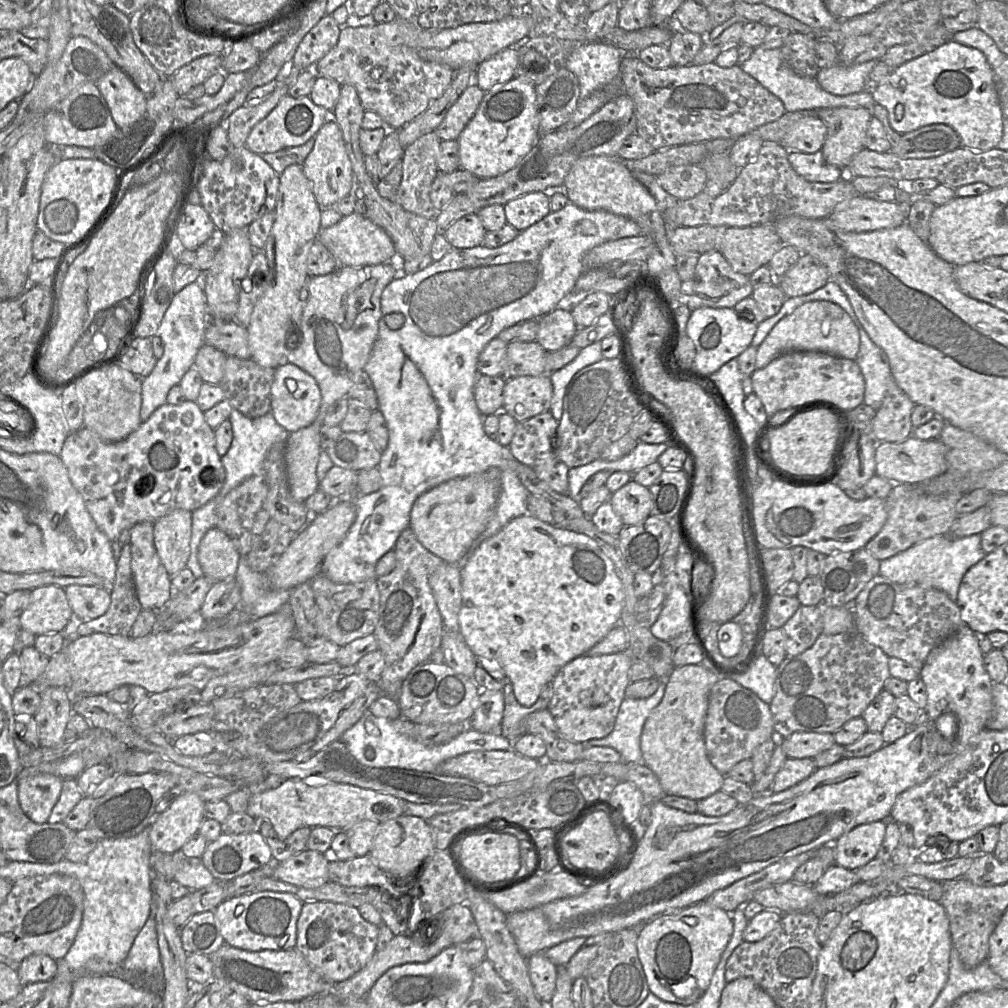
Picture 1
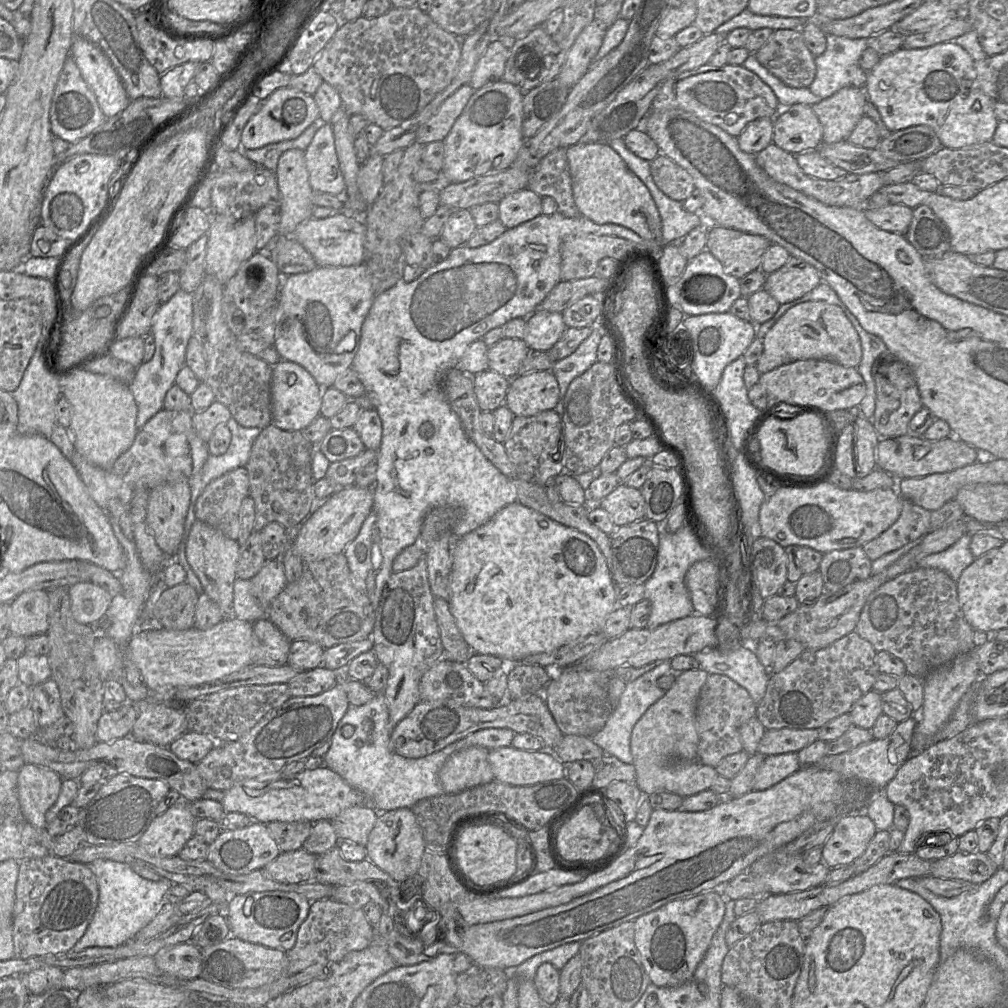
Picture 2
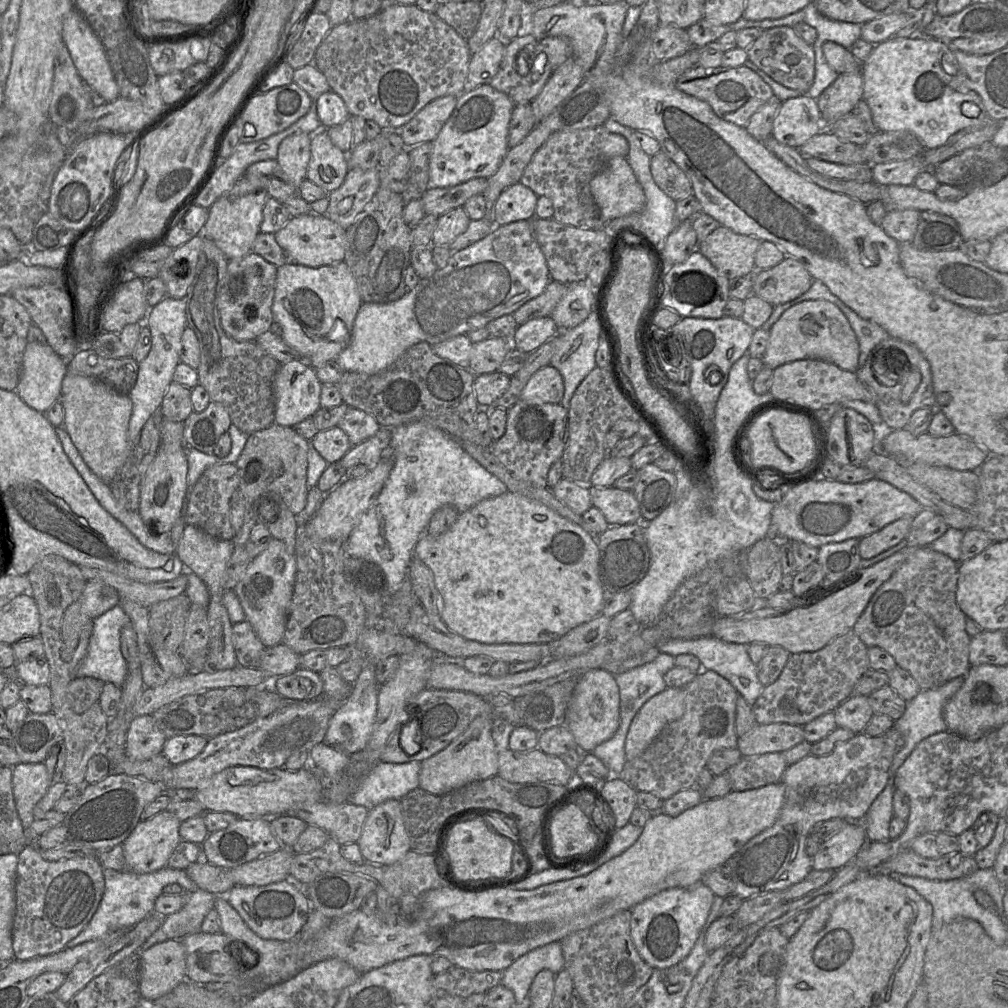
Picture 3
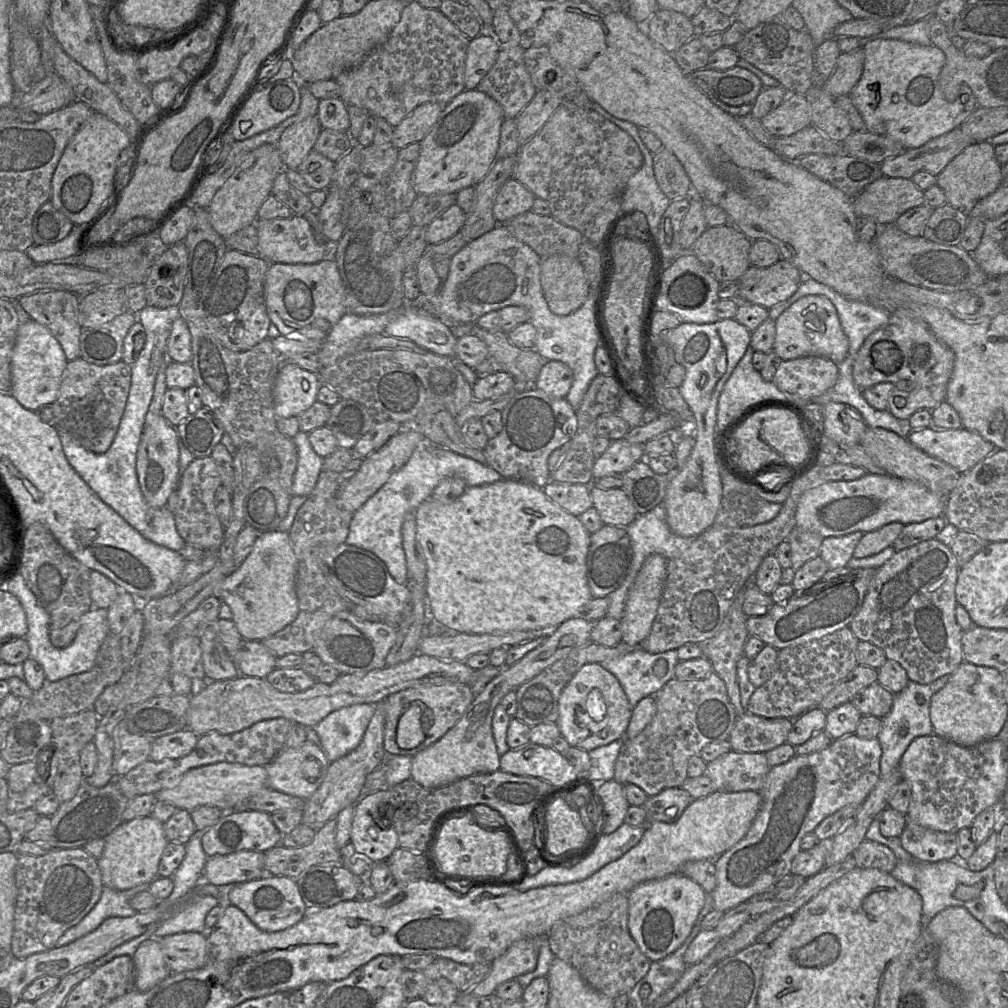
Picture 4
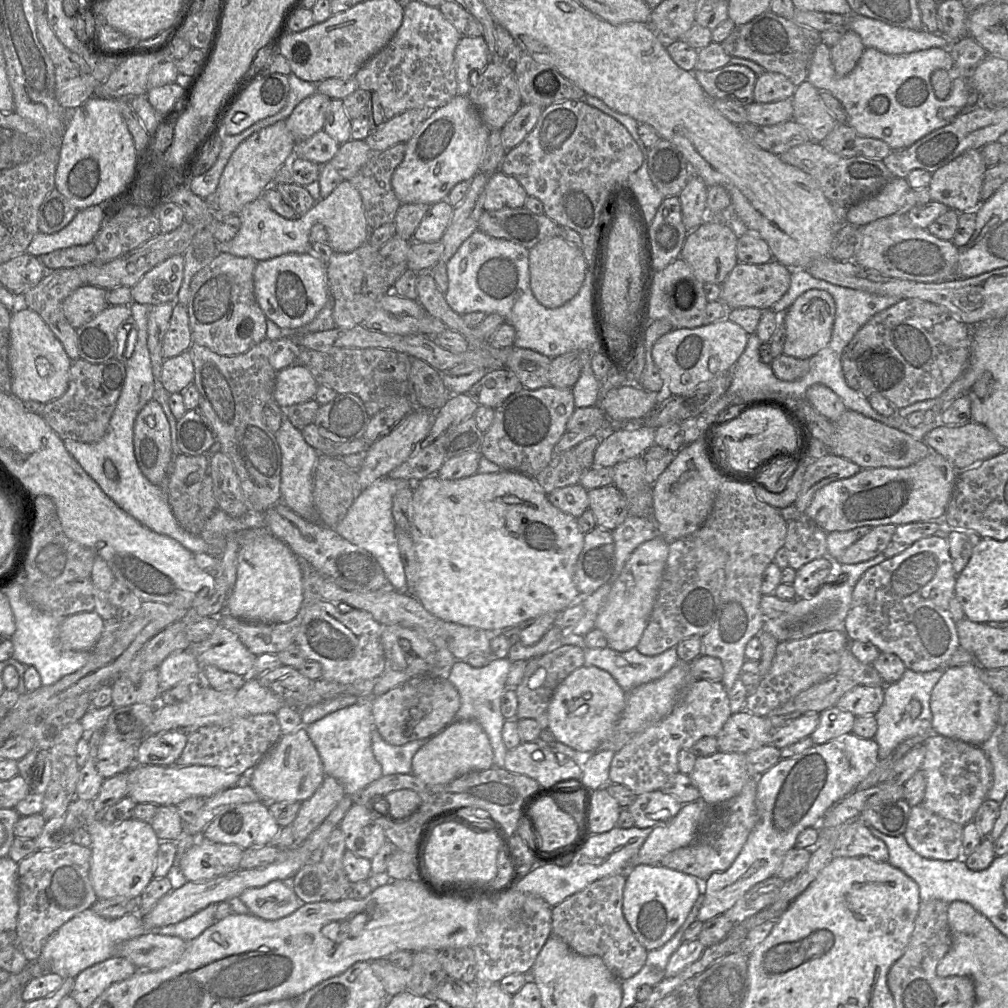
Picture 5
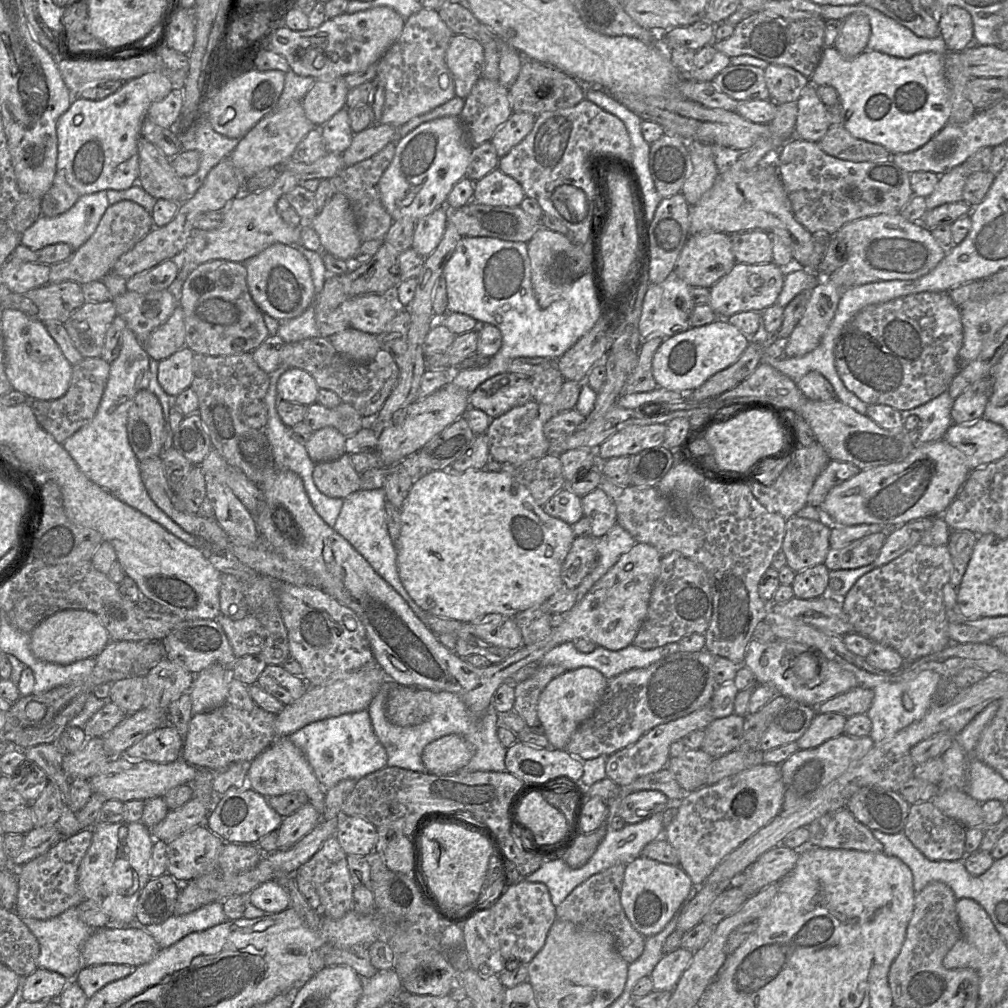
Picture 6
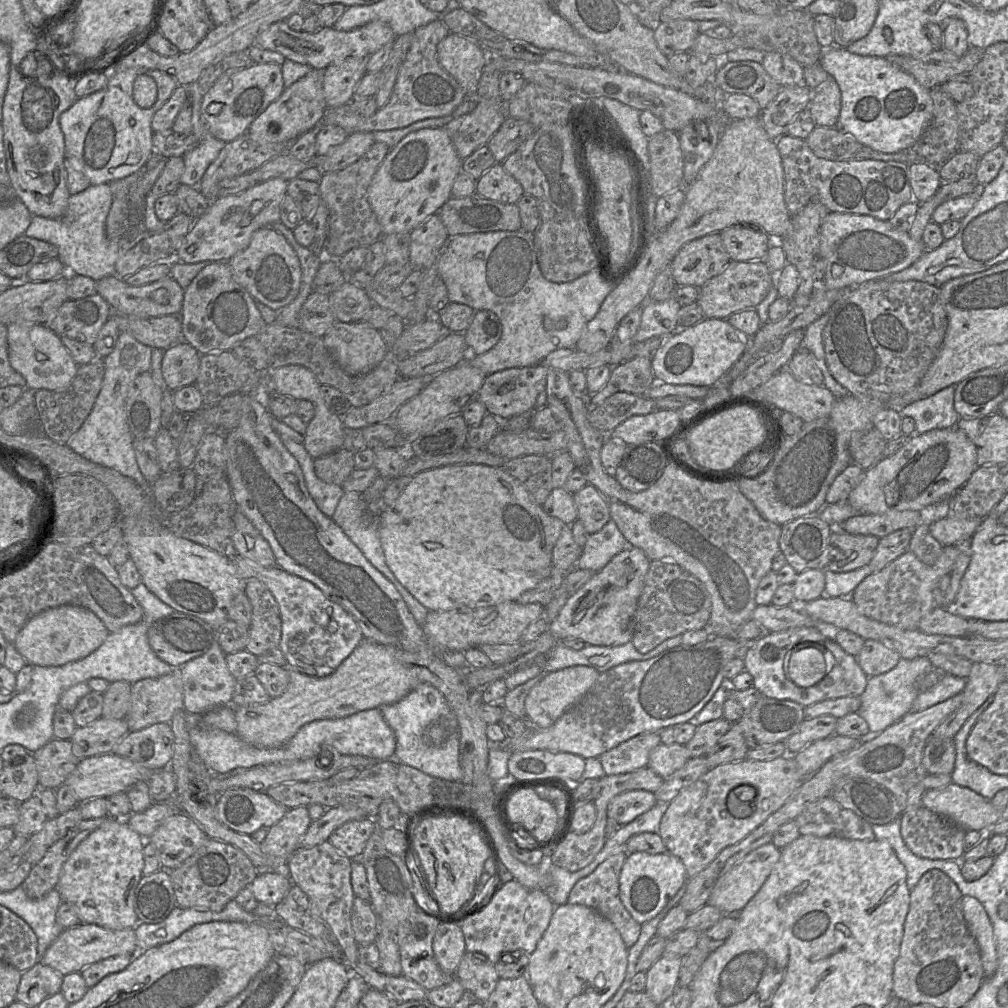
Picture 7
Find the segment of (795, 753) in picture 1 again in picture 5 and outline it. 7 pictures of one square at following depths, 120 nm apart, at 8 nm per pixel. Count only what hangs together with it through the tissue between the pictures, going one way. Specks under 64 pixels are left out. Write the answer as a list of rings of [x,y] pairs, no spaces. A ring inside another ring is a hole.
[[[746,710],[732,714],[716,736],[718,749],[725,753],[747,753],[772,741],[773,726],[767,717]]]

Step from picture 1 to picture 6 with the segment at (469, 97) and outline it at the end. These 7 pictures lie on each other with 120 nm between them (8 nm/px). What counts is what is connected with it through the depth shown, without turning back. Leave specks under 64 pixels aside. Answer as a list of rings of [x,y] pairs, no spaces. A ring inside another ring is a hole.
[[[379,123],[355,133],[350,146],[342,153],[346,167],[372,157],[388,143],[396,142],[398,128]]]

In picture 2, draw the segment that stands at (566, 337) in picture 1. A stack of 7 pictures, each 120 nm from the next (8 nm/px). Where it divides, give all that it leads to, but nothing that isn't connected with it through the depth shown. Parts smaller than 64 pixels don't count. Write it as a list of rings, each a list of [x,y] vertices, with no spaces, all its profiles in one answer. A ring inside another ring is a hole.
[[[536,310],[526,318],[526,321],[523,340],[535,351],[550,350],[567,328],[561,312]]]

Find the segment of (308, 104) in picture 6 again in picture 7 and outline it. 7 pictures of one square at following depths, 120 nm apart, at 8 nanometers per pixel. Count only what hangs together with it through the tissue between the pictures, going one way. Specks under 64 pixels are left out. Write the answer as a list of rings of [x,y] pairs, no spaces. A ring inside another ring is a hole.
[[[348,57],[324,70],[323,92],[328,108],[338,107],[353,99],[354,91],[366,74],[369,57]]]

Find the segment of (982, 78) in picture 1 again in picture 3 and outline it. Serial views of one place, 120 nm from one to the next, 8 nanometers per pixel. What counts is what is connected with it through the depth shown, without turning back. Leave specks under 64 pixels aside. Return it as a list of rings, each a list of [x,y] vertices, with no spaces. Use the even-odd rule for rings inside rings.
[[[925,36],[898,38],[891,37],[874,45],[869,56],[860,63],[843,46],[827,41],[822,50],[827,63],[839,74],[861,70],[863,77],[863,100],[868,104],[873,122],[880,132],[905,130],[913,133],[922,143],[924,149],[932,149],[942,146],[958,131],[967,128],[980,128],[992,120],[982,102],[981,97],[975,91],[960,93],[950,87],[951,75],[945,72],[945,65],[957,70],[957,62],[947,43],[939,39]],[[963,103],[974,103],[980,108],[976,117],[964,116],[961,112]]]

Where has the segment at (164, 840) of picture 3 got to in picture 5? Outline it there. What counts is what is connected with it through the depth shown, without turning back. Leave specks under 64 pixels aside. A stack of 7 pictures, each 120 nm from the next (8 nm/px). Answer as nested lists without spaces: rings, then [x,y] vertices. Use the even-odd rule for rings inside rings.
[[[98,818],[87,826],[87,832],[92,841],[89,876],[98,899],[139,899],[150,881],[155,878],[154,870],[161,841],[152,825],[136,818],[119,823],[105,823]]]

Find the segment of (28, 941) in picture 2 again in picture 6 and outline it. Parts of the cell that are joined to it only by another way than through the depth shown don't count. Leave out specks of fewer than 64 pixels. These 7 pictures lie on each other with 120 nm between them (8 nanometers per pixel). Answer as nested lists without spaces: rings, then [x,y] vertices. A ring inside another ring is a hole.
[[[92,829],[62,838],[45,853],[35,857],[18,869],[18,895],[15,912],[20,918],[47,920],[71,907],[77,907],[84,897],[78,887],[78,869],[91,845]]]

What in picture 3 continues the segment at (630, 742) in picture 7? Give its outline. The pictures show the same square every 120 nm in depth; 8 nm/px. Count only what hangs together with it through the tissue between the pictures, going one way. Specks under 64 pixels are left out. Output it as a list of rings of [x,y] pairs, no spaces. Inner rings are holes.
[[[701,669],[684,688],[683,715],[669,723],[640,755],[626,761],[619,776],[636,791],[649,792],[663,800],[695,787],[699,773],[714,751],[737,747],[738,692],[733,685],[715,671]]]

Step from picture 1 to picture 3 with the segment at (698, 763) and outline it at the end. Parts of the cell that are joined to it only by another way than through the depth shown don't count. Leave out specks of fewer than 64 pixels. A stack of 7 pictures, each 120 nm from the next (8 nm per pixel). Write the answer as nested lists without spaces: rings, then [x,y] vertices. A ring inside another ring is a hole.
[[[667,687],[644,703],[626,736],[626,761],[640,755],[669,723],[683,715],[684,701],[684,687]]]

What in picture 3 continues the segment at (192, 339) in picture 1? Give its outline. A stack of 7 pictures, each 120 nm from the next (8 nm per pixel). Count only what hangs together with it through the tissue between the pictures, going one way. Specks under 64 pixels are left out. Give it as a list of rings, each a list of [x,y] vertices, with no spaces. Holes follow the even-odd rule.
[[[186,296],[182,299],[165,297],[150,308],[146,319],[138,322],[140,327],[148,327],[152,336],[152,346],[147,357],[139,363],[136,383],[128,394],[132,401],[132,414],[128,425],[128,437],[131,446],[136,446],[141,430],[149,417],[157,411],[163,401],[166,390],[173,381],[176,366],[181,362],[182,335],[187,327]]]

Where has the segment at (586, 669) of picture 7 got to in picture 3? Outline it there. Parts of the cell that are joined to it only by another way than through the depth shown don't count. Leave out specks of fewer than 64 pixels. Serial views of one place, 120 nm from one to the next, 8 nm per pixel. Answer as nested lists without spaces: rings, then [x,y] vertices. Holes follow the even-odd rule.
[[[596,668],[583,673],[577,680],[569,700],[565,723],[582,751],[592,752],[599,744],[609,740],[620,723],[620,692],[610,672]]]

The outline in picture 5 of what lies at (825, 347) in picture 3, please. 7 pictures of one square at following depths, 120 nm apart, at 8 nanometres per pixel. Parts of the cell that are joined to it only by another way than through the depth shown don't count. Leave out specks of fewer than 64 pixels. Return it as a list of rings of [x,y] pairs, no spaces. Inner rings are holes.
[[[811,289],[800,295],[783,313],[786,338],[782,354],[798,359],[809,359],[830,342],[835,318],[835,302],[832,296],[819,289]]]

